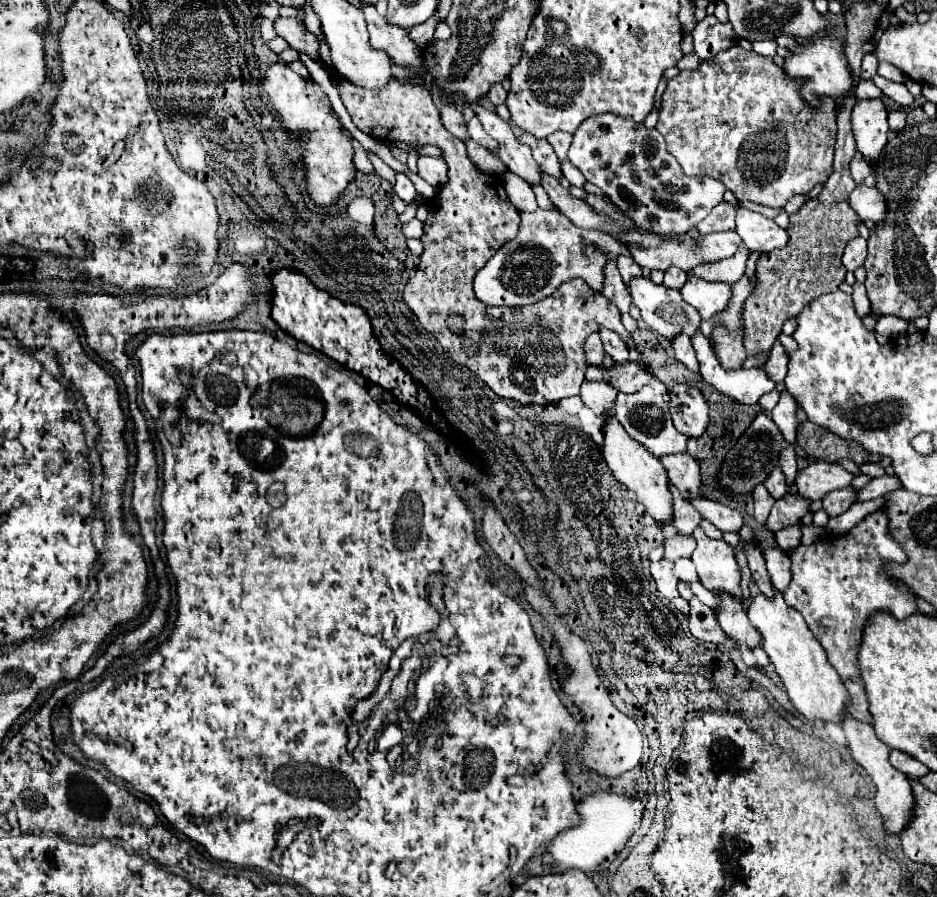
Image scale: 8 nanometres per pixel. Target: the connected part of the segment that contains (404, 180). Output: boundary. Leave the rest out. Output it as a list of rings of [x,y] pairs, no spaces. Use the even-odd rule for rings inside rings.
[[[396,173],[396,183],[394,183],[394,191],[400,199],[404,199],[406,203],[410,203],[416,197],[416,189],[414,183],[410,181],[410,177],[406,173]]]

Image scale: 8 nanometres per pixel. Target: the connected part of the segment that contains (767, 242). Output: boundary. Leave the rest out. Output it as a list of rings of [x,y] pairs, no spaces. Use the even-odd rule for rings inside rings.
[[[744,207],[738,209],[736,231],[750,251],[768,253],[772,249],[784,247],[788,241],[786,229],[778,227],[772,219]]]

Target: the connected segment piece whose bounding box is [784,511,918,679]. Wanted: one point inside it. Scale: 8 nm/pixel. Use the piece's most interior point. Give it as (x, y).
(836, 583)

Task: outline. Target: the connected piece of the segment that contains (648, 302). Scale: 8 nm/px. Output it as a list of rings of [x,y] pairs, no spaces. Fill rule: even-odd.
[[[632,277],[630,279],[630,295],[634,305],[640,309],[644,323],[654,329],[656,333],[660,333],[664,339],[672,339],[676,333],[686,333],[686,335],[694,335],[694,329],[700,327],[700,315],[698,311],[684,303],[684,299],[680,297],[680,293],[676,289],[670,289],[666,285],[656,285],[650,277]]]

